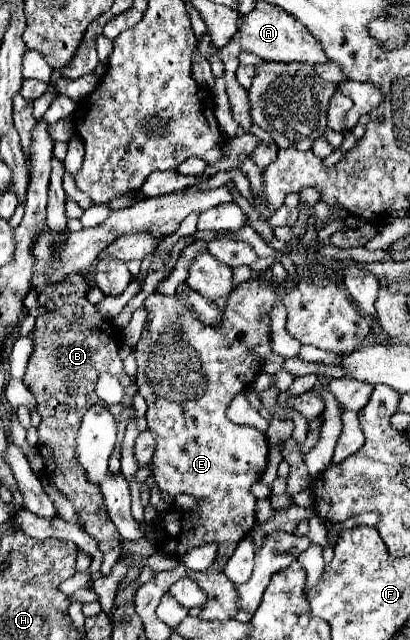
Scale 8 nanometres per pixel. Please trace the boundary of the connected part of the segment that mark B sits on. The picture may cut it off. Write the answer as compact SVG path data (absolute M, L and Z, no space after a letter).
M44 231L36 237L36 243L32 245L34 255L34 275L32 283L36 289L42 289L38 293L38 307L46 309L46 303L54 303L54 309L46 309L42 317L36 317L36 325L30 333L34 341L34 353L30 355L28 369L24 375L24 385L34 393L38 401L38 413L42 415L42 423L38 427L38 449L44 459L44 471L50 481L56 483L56 487L74 503L76 515L80 517L84 529L100 541L100 549L104 553L102 563L102 575L110 575L116 561L124 555L122 551L122 537L116 533L116 527L112 525L108 511L104 509L104 497L100 497L100 487L96 483L90 483L86 479L86 473L76 457L76 435L82 421L82 415L88 411L88 407L100 403L94 385L100 377L100 373L116 375L118 379L124 377L122 359L118 357L118 349L122 343L120 329L104 317L96 305L88 301L88 289L84 275L72 273L62 283L54 283L54 293L48 293L46 287L50 285L46 281L46 269L60 265L60 259L56 257L56 235L62 235L66 231Z

